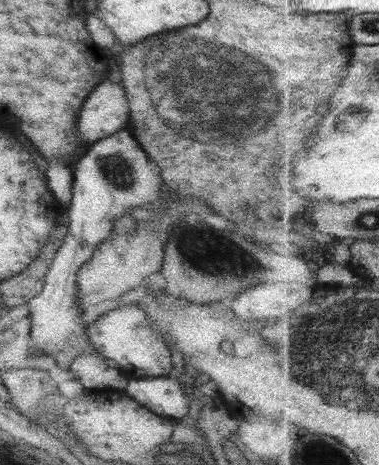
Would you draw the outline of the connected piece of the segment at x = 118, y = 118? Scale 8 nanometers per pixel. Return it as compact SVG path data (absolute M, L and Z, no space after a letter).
M105 80L97 84L77 118L80 142L90 145L127 128L128 114L126 92L121 82Z

